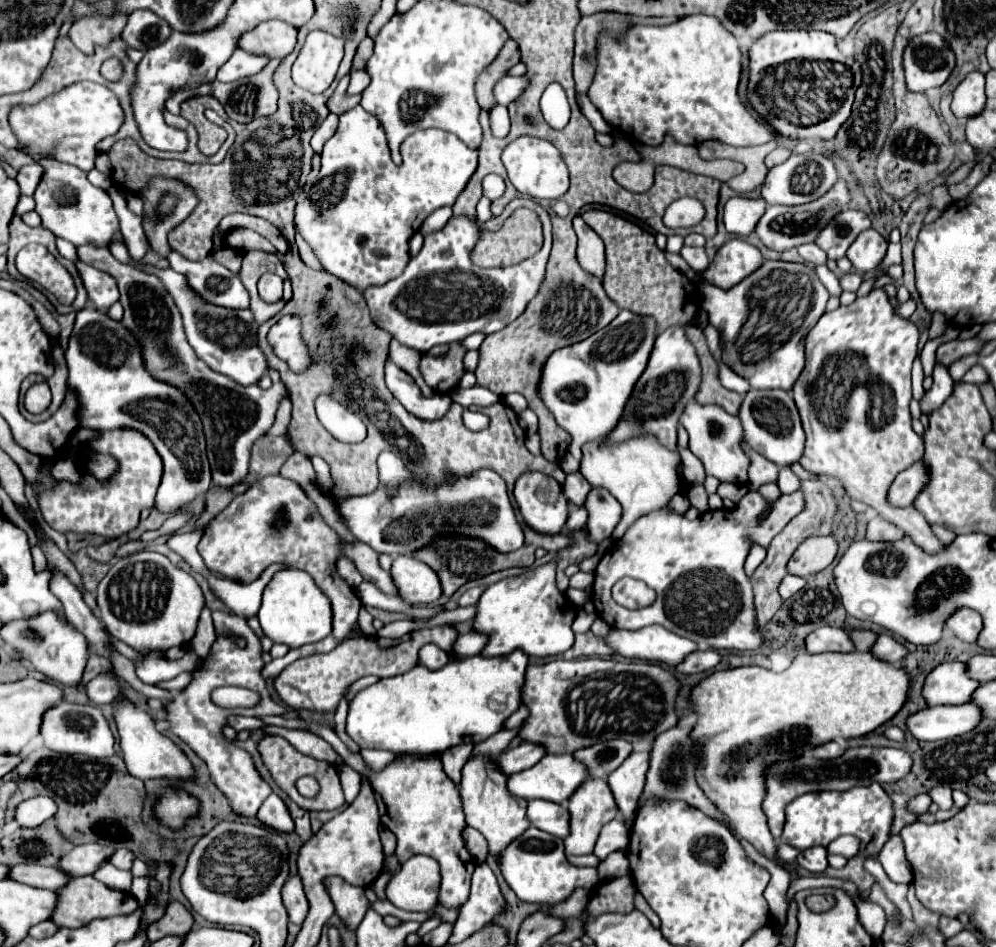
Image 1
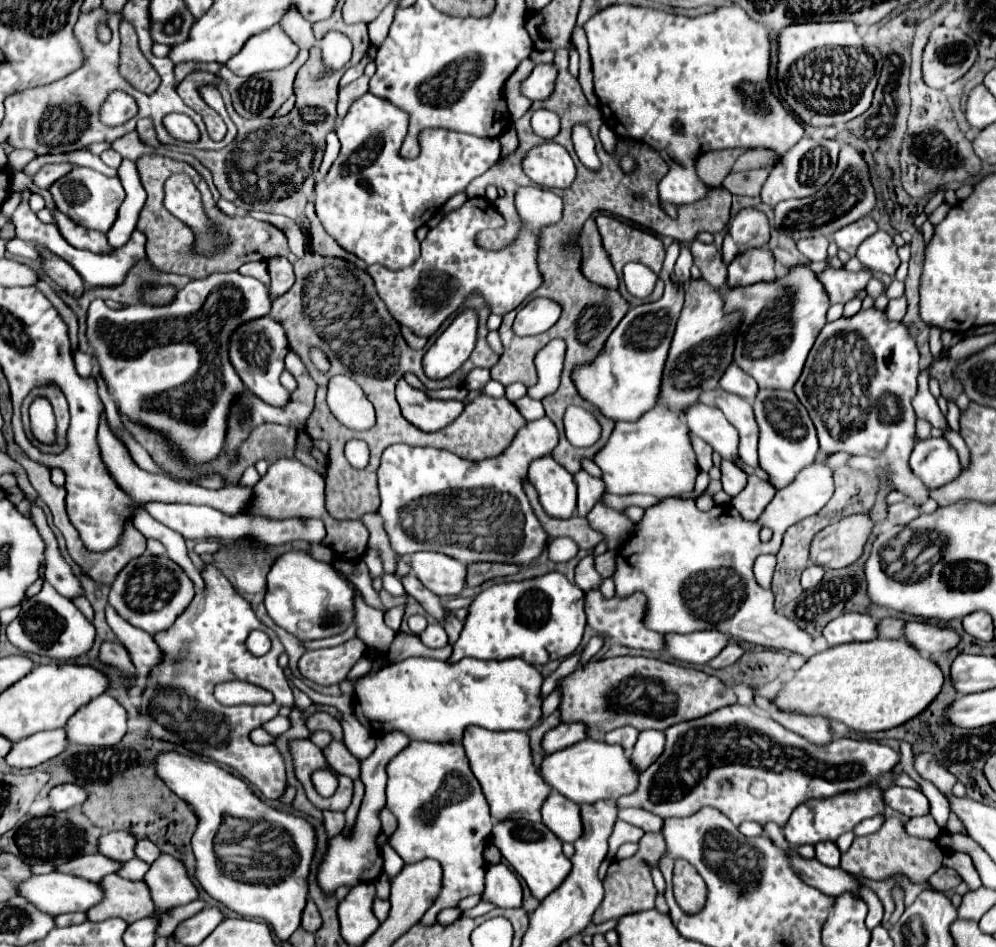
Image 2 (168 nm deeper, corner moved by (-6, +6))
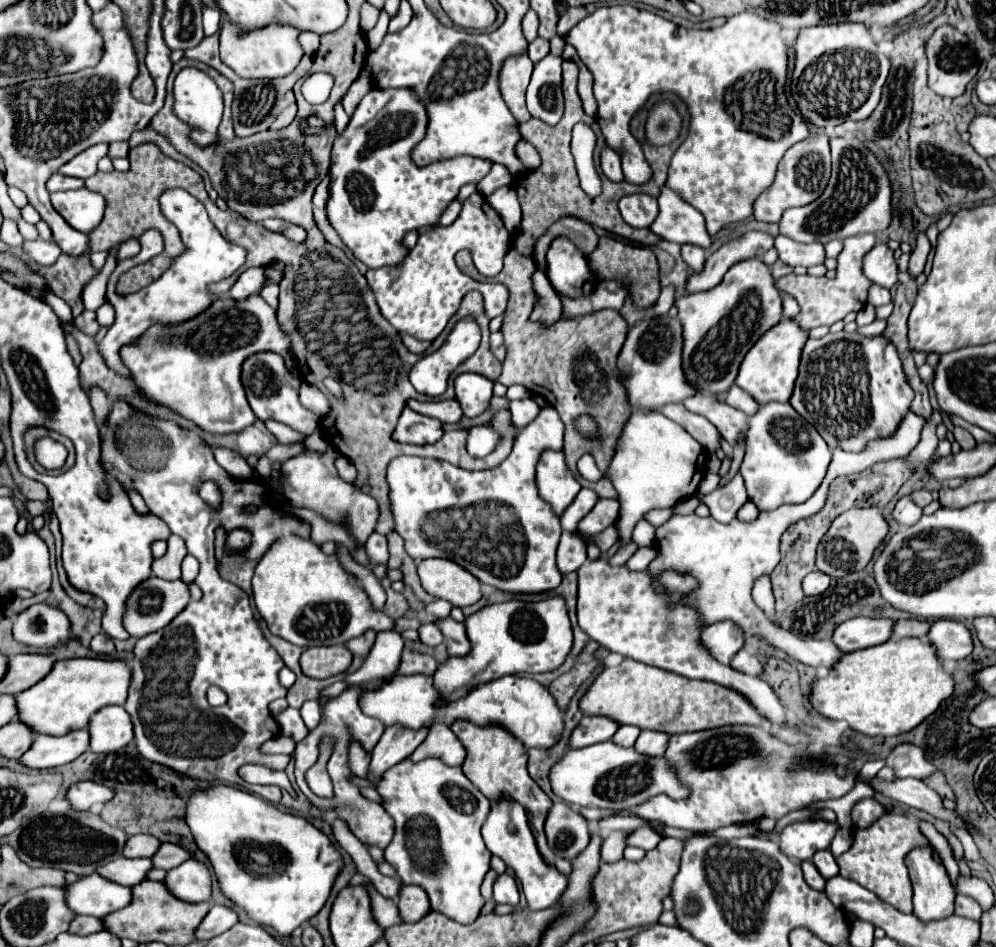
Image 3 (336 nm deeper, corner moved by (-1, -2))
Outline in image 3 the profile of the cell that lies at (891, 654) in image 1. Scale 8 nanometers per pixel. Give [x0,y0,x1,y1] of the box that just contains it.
[926,620,972,660]

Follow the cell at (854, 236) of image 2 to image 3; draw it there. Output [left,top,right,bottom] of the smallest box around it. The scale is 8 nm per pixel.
[776,234,876,328]

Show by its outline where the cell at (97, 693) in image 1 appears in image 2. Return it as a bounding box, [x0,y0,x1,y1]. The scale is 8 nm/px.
[99,642,135,676]

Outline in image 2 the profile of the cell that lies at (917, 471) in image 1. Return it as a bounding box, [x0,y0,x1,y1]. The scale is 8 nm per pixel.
[909,438,961,490]

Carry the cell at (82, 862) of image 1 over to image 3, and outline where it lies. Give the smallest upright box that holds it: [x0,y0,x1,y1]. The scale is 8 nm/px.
[122,834,160,858]

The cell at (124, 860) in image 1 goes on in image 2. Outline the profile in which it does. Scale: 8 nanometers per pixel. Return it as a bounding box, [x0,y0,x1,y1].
[135,840,161,864]

